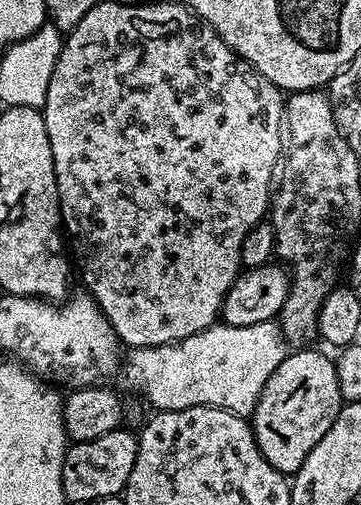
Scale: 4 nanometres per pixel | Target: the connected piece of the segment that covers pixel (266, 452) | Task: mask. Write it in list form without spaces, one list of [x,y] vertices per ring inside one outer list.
[[[311,348],[296,349],[299,350],[296,354],[295,351],[288,353],[287,357],[281,360],[281,364],[277,364],[277,372],[269,376],[255,410],[249,415],[251,430],[255,433],[255,439],[265,460],[269,460],[273,468],[288,476],[294,476],[301,464],[305,464],[305,456],[309,456],[317,440],[321,440],[321,436],[329,432],[333,420],[337,420],[340,408],[345,405],[341,396],[341,384],[337,384],[337,368],[334,361],[330,357],[327,359],[319,350],[307,349]]]

